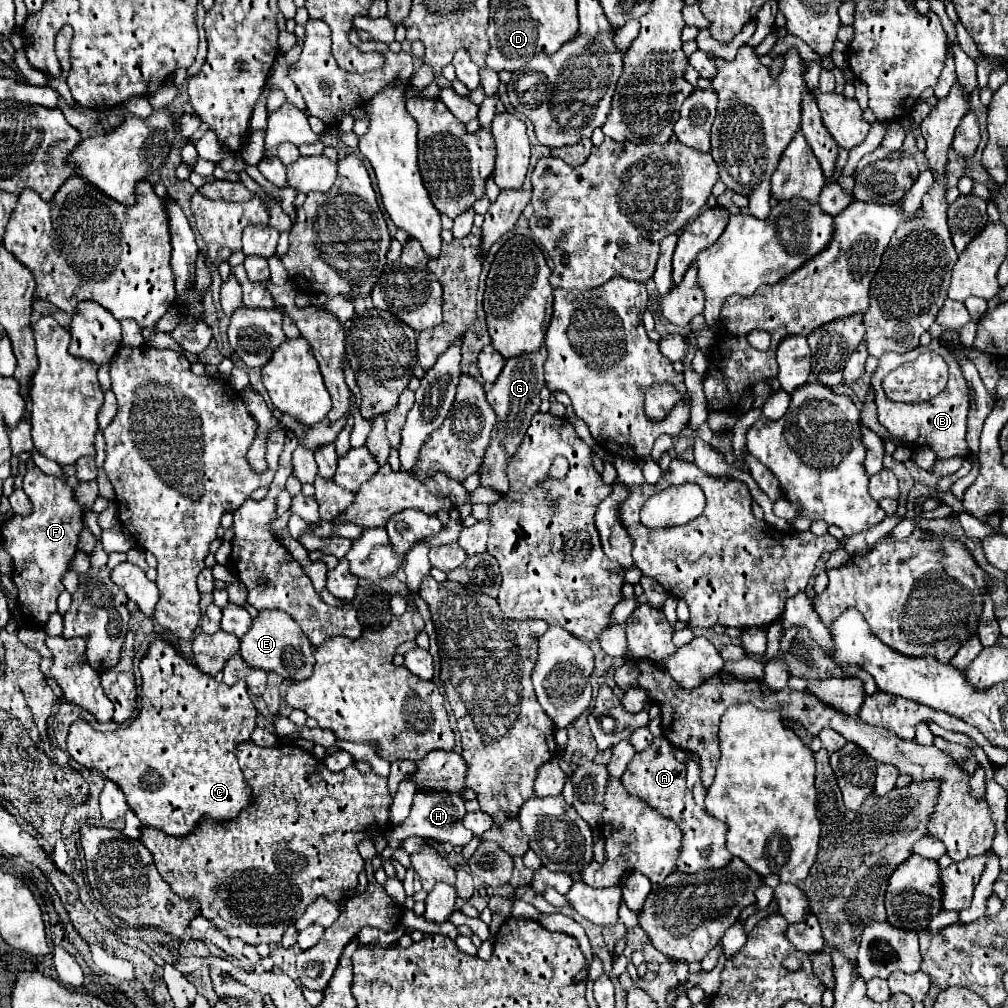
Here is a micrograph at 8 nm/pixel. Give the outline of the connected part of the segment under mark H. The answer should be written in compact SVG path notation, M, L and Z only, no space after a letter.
M418 791L414 793L414 805L410 815L406 817L406 821L402 825L396 825L390 835L388 835L388 847L382 853L381 867L384 861L390 859L394 853L394 847L402 841L408 839L410 835L418 835L418 837L428 837L428 839L436 839L440 843L450 843L454 847L464 847L466 843L470 843L470 839L474 837L472 831L468 831L462 825L462 817L464 817L466 809L464 809L464 797L462 793L434 793L434 791Z

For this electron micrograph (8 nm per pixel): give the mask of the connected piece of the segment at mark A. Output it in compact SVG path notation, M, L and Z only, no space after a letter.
M656 737L652 745L646 751L640 751L634 755L634 759L628 763L628 769L622 775L622 785L630 795L640 797L648 807L658 811L660 815L672 819L680 831L682 831L682 847L678 851L676 859L676 871L694 875L698 871L706 869L718 869L726 867L730 863L732 855L726 849L726 825L712 815L706 813L706 809L698 807L692 791L686 787L686 765L680 763L674 757L674 749L668 739Z

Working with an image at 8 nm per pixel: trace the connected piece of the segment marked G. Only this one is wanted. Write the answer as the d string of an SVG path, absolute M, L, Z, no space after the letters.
M546 347L530 353L530 355L518 355L518 359L508 359L502 375L498 375L496 383L490 385L486 391L486 397L490 399L490 405L496 411L496 427L492 431L490 447L486 449L484 461L482 461L482 485L494 487L500 493L508 491L508 477L506 477L506 465L510 457L516 453L518 445L522 443L526 429L530 427L530 419L540 409L540 389L544 387L544 361L546 361Z

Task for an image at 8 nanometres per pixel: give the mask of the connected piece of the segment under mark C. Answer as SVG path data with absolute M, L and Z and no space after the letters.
M154 639L140 661L142 675L142 709L128 725L116 733L102 733L92 729L88 721L74 721L68 731L68 753L74 761L88 769L100 771L114 781L126 795L130 809L138 815L142 825L156 827L168 835L188 835L202 817L214 821L234 819L242 807L252 803L252 791L246 785L238 759L236 745L250 741L256 727L256 709L248 695L246 683L226 685L188 663L168 641Z

